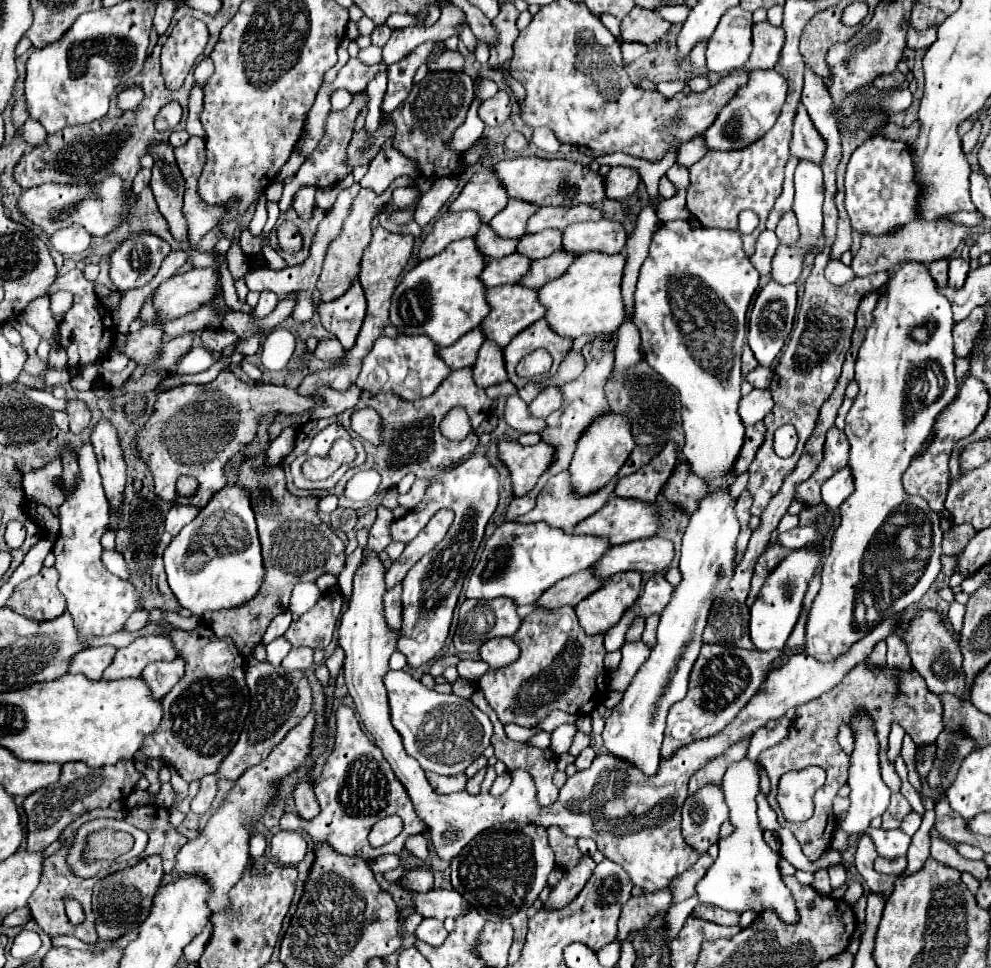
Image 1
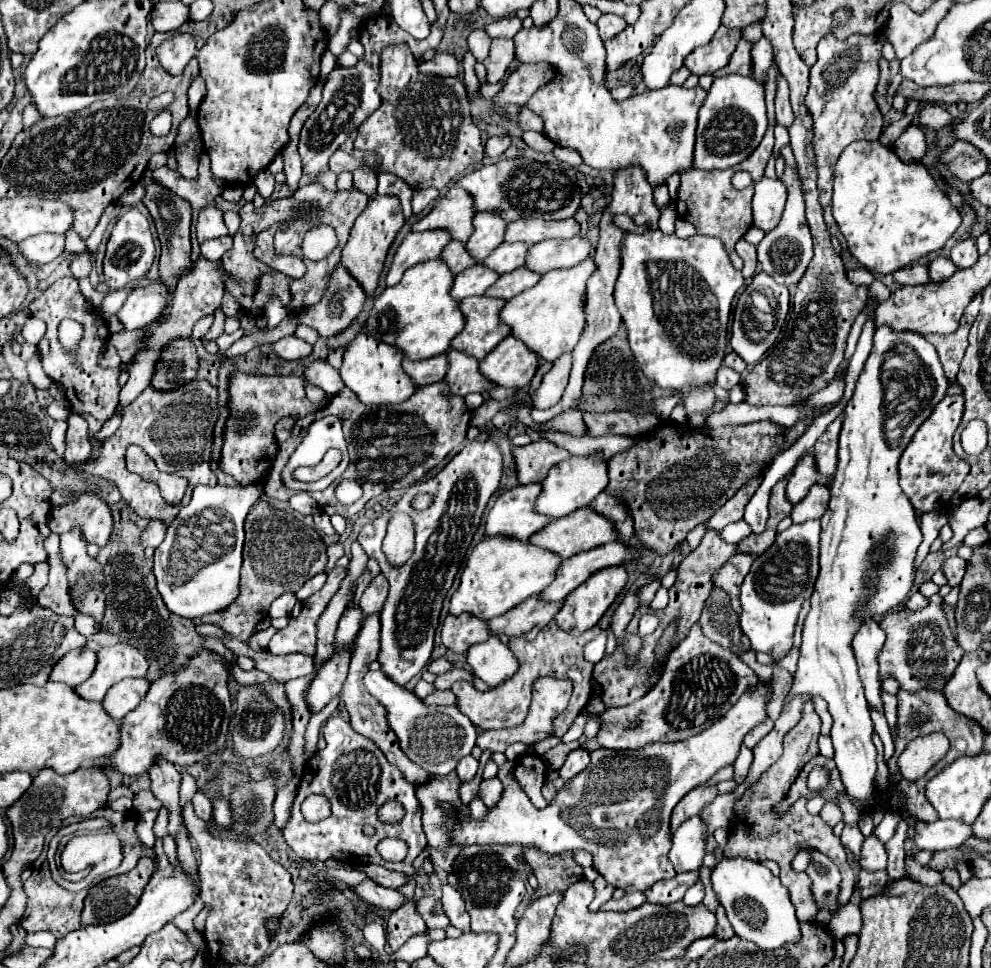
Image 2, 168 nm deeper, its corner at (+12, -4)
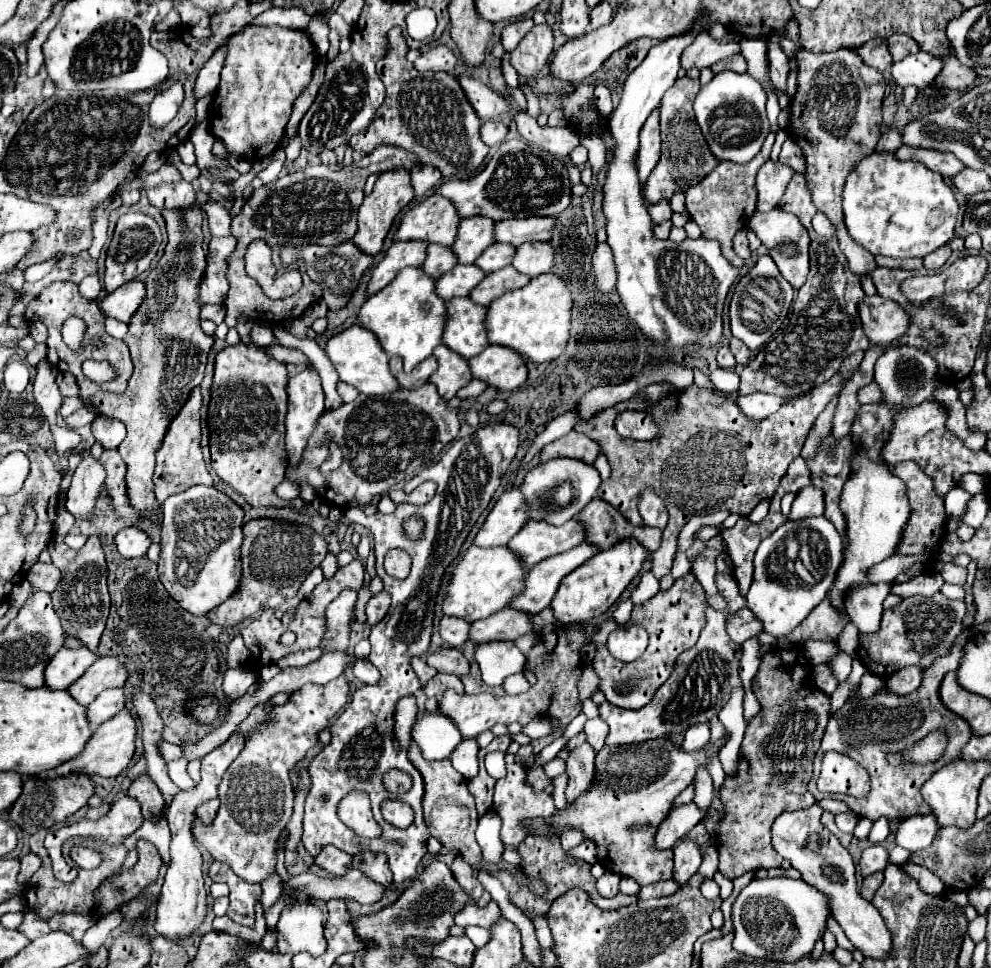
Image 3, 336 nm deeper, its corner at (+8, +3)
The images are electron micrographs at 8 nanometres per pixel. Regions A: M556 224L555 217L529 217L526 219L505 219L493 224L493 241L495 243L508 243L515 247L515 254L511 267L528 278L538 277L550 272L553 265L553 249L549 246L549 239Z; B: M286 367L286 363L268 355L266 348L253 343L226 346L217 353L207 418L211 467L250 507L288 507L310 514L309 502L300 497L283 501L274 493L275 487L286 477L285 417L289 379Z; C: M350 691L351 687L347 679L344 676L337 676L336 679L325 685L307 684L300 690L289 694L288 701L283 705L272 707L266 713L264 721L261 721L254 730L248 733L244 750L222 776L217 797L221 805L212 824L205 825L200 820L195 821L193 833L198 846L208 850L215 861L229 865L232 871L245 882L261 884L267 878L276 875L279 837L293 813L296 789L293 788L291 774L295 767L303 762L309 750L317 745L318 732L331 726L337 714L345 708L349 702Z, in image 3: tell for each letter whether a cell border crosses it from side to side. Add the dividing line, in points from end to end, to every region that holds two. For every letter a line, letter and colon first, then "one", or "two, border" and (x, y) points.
A: two, border (547, 242), (526, 241), (521, 242), (515, 247)
B: one
C: one

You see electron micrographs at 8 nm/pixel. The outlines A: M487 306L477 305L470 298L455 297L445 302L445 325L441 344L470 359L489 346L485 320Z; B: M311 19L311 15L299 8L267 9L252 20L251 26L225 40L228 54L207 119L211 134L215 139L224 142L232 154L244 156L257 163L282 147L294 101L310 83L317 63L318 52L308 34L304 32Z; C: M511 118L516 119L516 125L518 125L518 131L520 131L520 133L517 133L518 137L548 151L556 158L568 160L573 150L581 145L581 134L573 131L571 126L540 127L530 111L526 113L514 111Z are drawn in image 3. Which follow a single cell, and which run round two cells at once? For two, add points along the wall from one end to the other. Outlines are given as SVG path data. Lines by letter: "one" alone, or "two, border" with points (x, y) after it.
A: one
B: two, border (251, 26), (278, 25), (303, 30)
C: one

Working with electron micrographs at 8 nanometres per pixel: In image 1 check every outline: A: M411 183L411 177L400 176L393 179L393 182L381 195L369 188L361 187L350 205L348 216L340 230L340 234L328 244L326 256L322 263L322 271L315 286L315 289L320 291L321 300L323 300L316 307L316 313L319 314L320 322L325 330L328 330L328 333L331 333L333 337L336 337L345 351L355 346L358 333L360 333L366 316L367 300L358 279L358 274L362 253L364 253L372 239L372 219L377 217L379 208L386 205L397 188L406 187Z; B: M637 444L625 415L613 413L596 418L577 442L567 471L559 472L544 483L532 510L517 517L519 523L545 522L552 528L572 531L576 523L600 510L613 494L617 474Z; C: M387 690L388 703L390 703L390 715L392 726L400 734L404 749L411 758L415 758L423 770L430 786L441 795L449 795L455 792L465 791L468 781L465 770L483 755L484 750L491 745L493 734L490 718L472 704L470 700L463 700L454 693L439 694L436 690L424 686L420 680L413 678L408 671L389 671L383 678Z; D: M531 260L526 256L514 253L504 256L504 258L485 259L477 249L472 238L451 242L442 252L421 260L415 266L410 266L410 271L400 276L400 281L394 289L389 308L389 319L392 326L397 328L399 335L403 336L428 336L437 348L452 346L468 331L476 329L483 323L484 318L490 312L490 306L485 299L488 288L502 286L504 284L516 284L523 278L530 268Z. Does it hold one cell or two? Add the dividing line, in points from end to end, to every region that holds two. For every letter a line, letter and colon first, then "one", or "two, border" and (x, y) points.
A: two, border (357, 278), (342, 295), (334, 300), (323, 301)
B: two, border (568, 471), (572, 492), (576, 496), (596, 492), (608, 482), (615, 481)
C: two, border (425, 772), (432, 771), (446, 775), (464, 773)
D: two, border (488, 260), (478, 276), (479, 281), (486, 289)

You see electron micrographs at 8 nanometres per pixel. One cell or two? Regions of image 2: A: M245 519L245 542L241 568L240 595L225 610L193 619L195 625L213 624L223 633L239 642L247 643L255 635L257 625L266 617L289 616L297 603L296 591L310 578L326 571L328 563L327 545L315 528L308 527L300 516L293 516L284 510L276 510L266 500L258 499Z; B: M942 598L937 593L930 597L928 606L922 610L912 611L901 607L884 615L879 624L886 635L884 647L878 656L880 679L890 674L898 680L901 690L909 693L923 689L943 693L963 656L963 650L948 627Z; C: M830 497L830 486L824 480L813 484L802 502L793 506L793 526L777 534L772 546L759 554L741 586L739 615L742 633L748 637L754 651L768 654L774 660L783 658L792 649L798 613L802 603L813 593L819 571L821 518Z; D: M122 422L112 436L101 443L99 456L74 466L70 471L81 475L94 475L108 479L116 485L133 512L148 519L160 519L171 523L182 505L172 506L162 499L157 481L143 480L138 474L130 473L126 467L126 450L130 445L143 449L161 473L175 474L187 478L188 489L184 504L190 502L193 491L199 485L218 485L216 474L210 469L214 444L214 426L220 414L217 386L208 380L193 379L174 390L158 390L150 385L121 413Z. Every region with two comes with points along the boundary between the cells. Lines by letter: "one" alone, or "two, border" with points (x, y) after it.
A: two, border (294, 593), (286, 591), (281, 594), (269, 606), (269, 616)
B: one
C: two, border (820, 519), (813, 518), (800, 523), (793, 523)
D: one

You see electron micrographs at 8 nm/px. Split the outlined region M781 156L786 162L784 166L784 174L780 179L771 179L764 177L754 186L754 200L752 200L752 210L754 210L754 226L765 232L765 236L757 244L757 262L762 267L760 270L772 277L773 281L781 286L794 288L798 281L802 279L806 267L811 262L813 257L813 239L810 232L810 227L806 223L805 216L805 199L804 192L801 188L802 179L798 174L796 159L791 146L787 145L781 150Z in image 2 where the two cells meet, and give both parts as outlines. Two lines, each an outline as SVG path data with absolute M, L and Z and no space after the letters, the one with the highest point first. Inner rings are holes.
M787 145L781 150L781 156L786 162L784 174L780 181L787 190L787 200L781 220L776 229L766 232L760 244L757 244L757 262L762 267L760 270L772 277L773 281L781 286L794 288L802 279L806 267L813 257L813 239L810 227L806 223L804 192L801 188L802 179L798 174L796 159L791 146Z
M764 177L754 186L754 200L752 200L752 210L754 210L754 226L763 232L770 232L778 226L785 203L787 200L787 190L780 179Z

